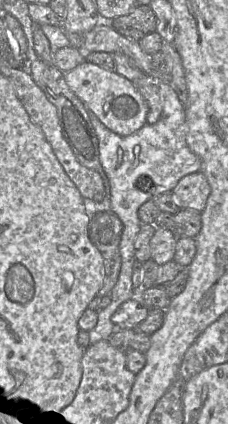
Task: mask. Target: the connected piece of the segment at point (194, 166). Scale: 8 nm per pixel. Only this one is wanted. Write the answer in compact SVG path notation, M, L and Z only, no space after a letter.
M158 81L158 87L162 99L162 113L159 120L154 124L146 123L142 128L131 135L120 136L110 131L95 114L90 112L90 120L99 141L100 162L110 184L111 207L123 223L123 231L119 244L121 269L118 281L111 291L110 304L99 310L98 320L95 327L88 331L90 335L90 344L94 344L101 340L108 340L116 329L123 329L115 327L112 321L112 315L123 302L134 296L132 273L135 262L134 241L141 226L141 222L138 217L139 207L144 202L153 199L157 194L172 191L178 181L185 175L201 171L201 159L189 148L186 141L187 122L183 104L168 81Z

